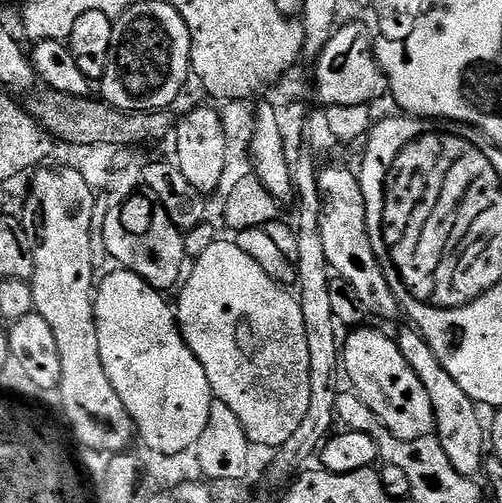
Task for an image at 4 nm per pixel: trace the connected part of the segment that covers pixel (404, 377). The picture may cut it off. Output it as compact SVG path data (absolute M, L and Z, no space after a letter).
M370 327L354 328L349 338L343 341L343 373L351 386L352 392L357 394L363 404L371 409L378 420L401 440L411 441L432 434L435 429L431 395L427 395L427 387L419 383L419 375L411 371L407 359L403 359L403 351L397 346L396 340L377 329Z

